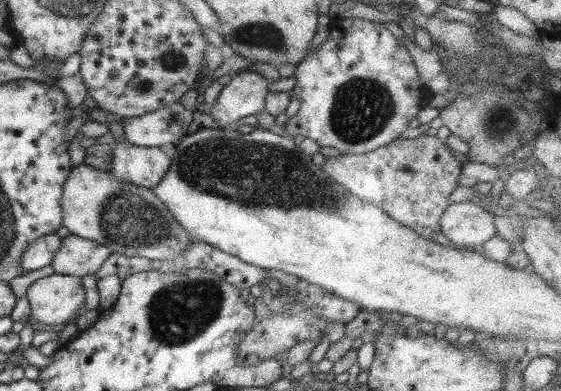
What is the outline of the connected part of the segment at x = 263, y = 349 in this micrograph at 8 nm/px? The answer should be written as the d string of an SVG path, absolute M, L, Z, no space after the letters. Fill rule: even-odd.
M298 280L296 285L297 296L292 303L287 303L286 298L279 298L277 302L272 302L269 298L268 306L272 310L271 314L264 320L255 320L253 327L246 333L237 347L237 358L235 364L240 369L252 369L253 365L265 361L265 359L277 358L280 353L285 353L293 345L300 341L311 340L320 341L320 333L325 333L325 325L329 321L337 321L344 324L353 319L361 309L359 305L333 295L331 292L307 283L305 280Z

